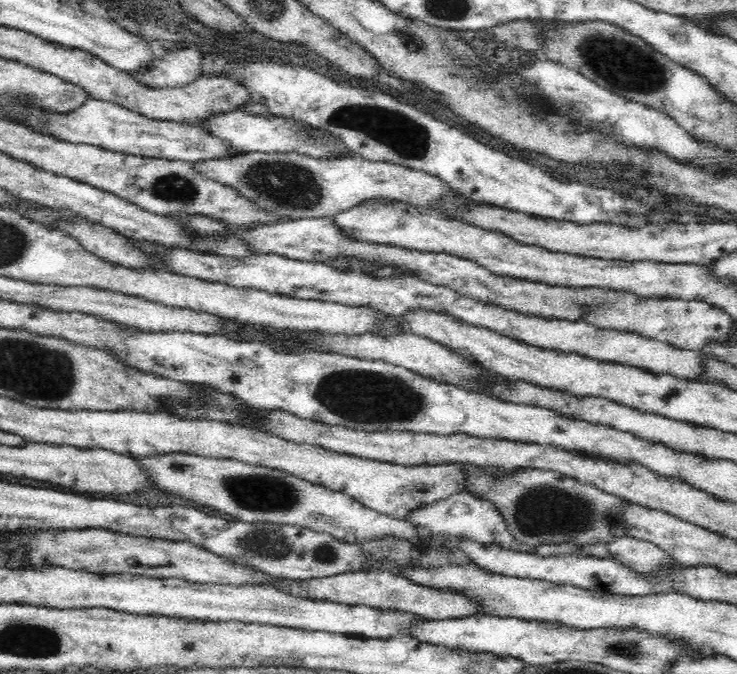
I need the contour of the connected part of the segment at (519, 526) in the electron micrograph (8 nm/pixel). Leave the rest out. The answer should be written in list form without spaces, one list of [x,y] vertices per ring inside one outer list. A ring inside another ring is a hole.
[[[460,462],[460,469],[466,475],[466,480],[462,484],[464,492],[494,504],[496,511],[500,511],[508,531],[518,542],[535,547],[564,543],[582,547],[591,544],[608,544],[614,539],[629,536],[629,524],[623,520],[623,514],[625,508],[632,504],[612,492],[604,492],[595,484],[588,484],[585,481],[576,480],[574,477],[564,476],[554,470],[542,468],[520,467],[508,472],[498,467],[484,467]]]

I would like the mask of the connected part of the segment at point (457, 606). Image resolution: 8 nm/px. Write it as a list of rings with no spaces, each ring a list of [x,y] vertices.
[[[388,571],[345,572],[336,576],[309,580],[292,580],[285,577],[273,577],[272,587],[294,597],[322,599],[350,606],[364,605],[379,611],[399,610],[427,620],[448,620],[476,615],[476,603],[454,591],[440,591],[432,587],[413,584],[404,576],[394,575]]]

